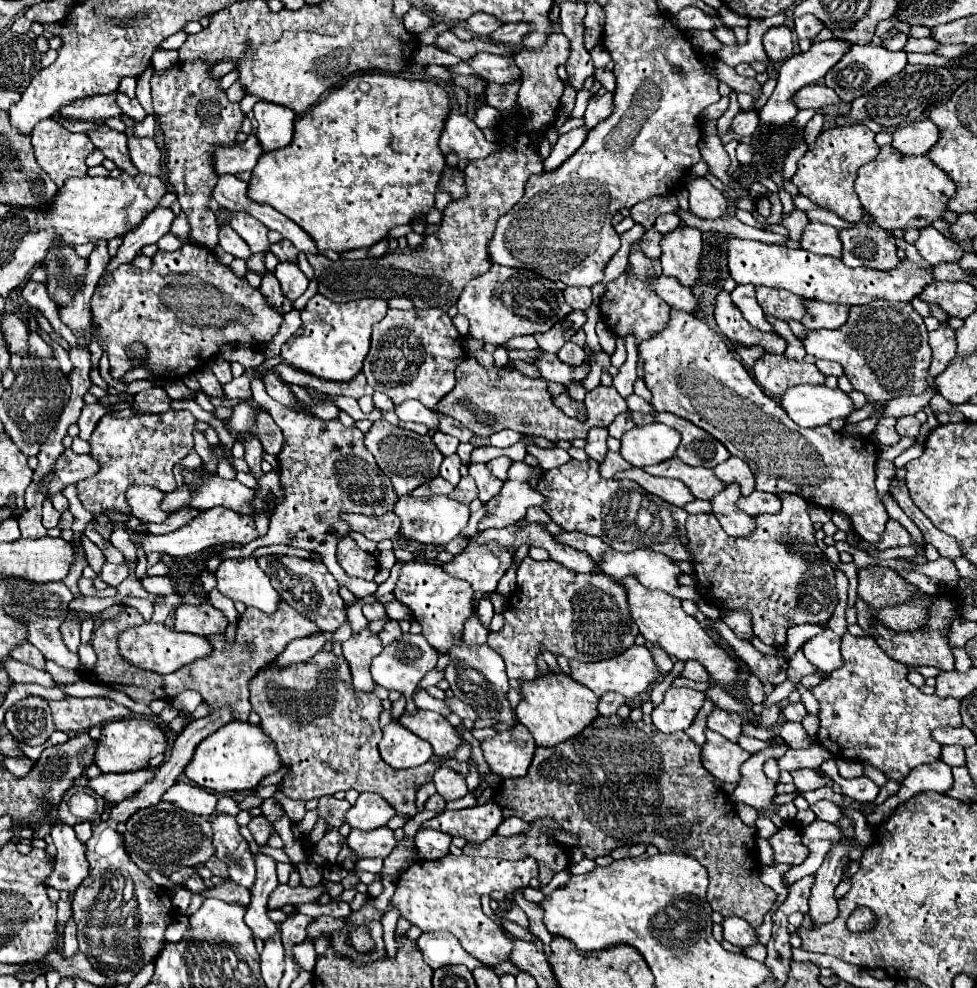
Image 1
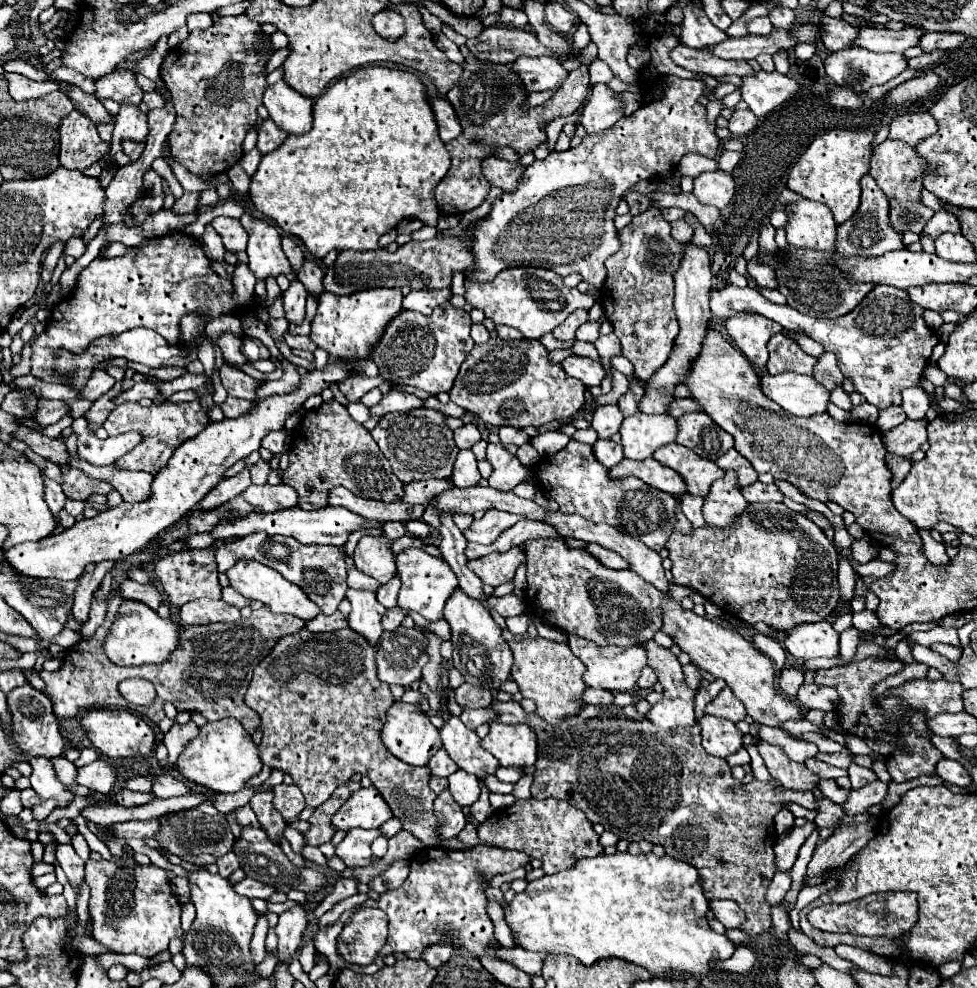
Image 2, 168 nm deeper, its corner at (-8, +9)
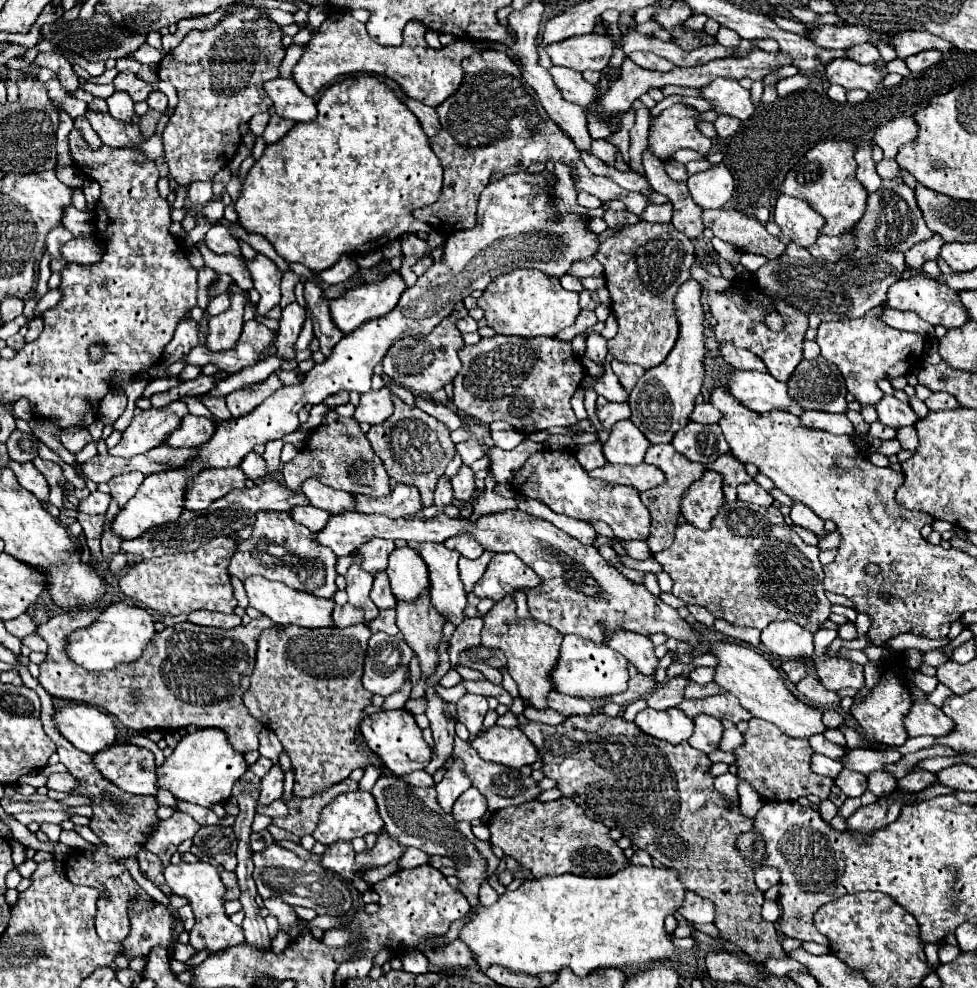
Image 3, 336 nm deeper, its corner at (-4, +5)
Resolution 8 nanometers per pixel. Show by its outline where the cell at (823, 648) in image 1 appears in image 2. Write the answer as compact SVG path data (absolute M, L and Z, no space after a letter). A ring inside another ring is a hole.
M815 622L815 624L799 624L793 626L789 632L785 632L783 640L787 652L799 660L811 660L811 658L833 658L839 654L839 634L833 630L829 622Z

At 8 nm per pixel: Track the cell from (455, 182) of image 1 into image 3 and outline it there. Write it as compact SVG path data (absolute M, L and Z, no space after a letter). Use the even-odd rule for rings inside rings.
M475 52L473 56L463 60L463 72L465 76L457 92L437 108L443 128L429 140L445 170L443 190L437 202L413 212L417 220L431 224L439 234L445 236L451 236L453 232L463 228L473 228L479 194L487 186L493 172L503 170L507 174L515 174L527 170L533 162L547 160L561 160L569 166L575 166L581 180L577 184L579 190L585 190L603 202L621 200L625 202L629 212L641 216L641 212L649 204L649 198L639 192L629 192L609 178L589 172L589 168L581 162L573 140L569 140L569 136L565 136L561 128L557 128L557 124L553 124L553 120L545 116L535 94L531 94L533 98L529 96L529 92L533 90L525 84L521 70L505 52Z

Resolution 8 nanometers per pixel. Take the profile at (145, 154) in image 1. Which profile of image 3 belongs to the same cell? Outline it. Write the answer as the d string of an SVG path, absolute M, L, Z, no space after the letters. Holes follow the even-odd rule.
M113 92L113 96L107 98L107 104L109 104L109 114L115 120L123 124L131 124L135 110L133 110L133 100L129 98L127 92Z

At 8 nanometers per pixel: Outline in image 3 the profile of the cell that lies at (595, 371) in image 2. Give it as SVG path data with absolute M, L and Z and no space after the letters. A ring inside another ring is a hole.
M608 353L607 366L605 366L605 374L603 374L603 378L591 378L591 376L585 376L583 386L585 386L585 388L593 388L597 394L605 396L605 398L611 400L611 402L625 402L629 394L621 388L617 376L615 376L613 370L611 370L610 364L613 360L613 356Z

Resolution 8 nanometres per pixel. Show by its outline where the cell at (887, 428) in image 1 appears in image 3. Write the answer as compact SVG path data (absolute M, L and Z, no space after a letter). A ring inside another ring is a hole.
M883 396L875 408L879 414L879 422L889 428L901 428L917 422L917 414L913 412L913 408L905 402L899 402L895 396Z

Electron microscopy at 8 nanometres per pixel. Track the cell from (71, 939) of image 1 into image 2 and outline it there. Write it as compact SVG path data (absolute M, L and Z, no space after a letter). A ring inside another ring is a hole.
M57 844L55 856L59 860L59 866L65 870L69 884L77 890L77 884L83 880L83 866L85 862L75 854L71 844Z

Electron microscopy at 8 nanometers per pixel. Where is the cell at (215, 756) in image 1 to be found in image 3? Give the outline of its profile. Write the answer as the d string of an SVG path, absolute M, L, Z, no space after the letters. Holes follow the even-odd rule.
M199 728L185 734L173 754L157 770L159 786L171 790L177 800L187 800L199 806L211 806L215 802L225 802L231 798L231 788L237 778L247 772L247 762L241 752L229 744L229 736L219 728Z

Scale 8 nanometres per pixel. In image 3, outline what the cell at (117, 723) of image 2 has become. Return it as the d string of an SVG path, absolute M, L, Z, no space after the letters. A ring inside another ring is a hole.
M67 704L55 712L59 732L79 750L97 754L101 748L115 744L117 728L109 714L103 714L95 706Z

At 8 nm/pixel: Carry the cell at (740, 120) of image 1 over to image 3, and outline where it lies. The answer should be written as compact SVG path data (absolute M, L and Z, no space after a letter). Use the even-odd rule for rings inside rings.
M721 114L717 120L715 120L715 130L717 130L717 136L721 138L727 138L727 136L733 136L737 130L739 130L741 122L735 118L735 116L725 116Z

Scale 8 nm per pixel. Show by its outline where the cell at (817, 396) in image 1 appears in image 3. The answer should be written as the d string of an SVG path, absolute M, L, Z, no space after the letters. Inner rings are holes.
M733 370L725 384L729 392L753 412L785 410L795 416L803 414L803 408L789 396L789 388L785 388L785 382L779 382L769 374L761 374L755 370Z

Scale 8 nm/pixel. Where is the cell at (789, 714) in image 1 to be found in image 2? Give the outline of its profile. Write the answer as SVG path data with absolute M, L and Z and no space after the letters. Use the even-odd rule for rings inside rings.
M803 684L797 694L803 708L817 708L825 712L837 712L841 696L835 688L829 686L817 686L817 684Z

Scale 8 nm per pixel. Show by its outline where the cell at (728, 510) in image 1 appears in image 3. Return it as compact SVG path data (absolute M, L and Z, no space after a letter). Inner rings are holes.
M707 470L705 476L689 486L689 492L685 492L681 512L689 524L697 526L699 530L709 530L711 520L717 516L723 502L723 476Z

